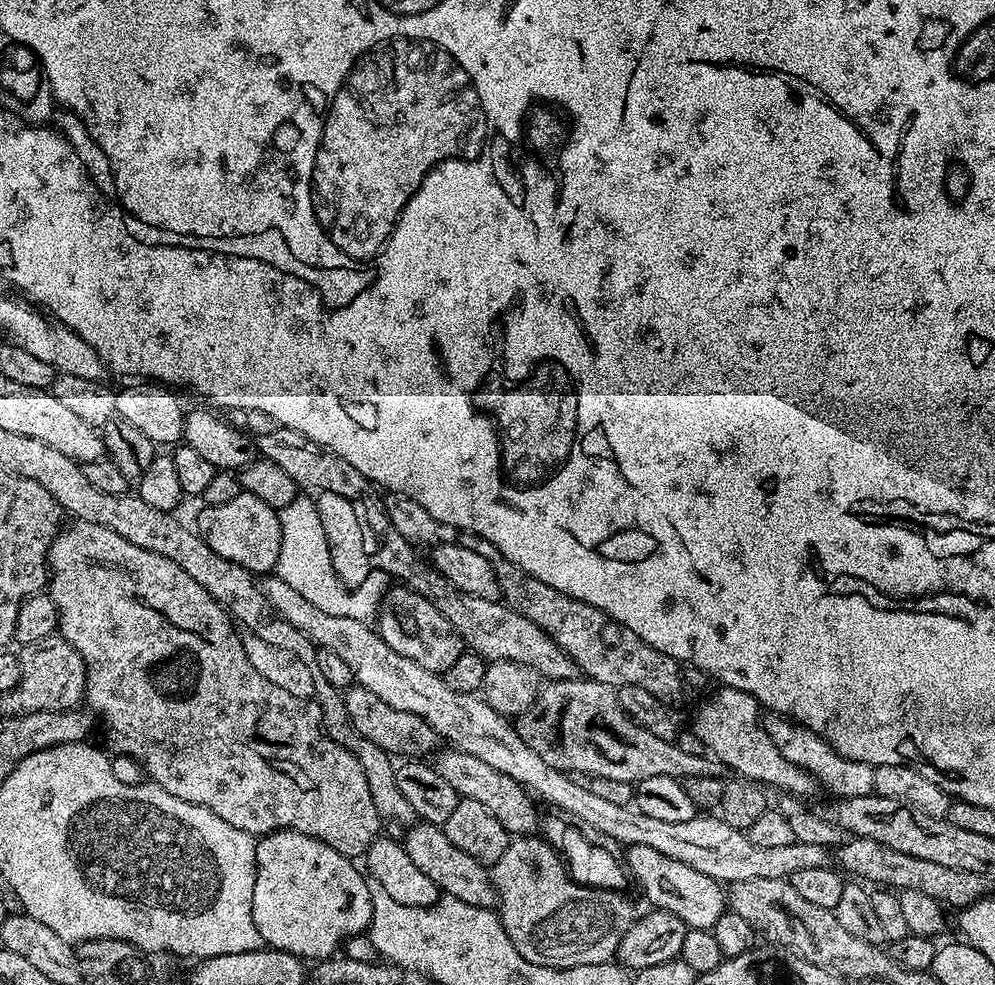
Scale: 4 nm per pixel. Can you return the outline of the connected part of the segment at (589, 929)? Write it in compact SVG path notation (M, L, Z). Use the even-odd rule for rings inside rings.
M535 835L521 836L513 839L508 845L506 854L491 865L490 875L496 885L498 915L500 925L506 930L510 942L526 958L526 962L534 962L547 968L573 968L574 966L590 966L591 964L607 964L615 957L618 946L634 923L632 904L620 890L607 888L587 888L575 884L557 849L542 841Z

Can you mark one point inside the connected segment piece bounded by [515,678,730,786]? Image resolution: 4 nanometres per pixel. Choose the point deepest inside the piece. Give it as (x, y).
(577, 725)

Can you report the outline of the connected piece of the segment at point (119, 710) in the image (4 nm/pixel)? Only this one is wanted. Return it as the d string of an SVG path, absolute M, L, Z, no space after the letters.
M76 520L69 528L67 525L52 541L52 548L48 551L48 571L50 575L46 592L51 596L60 615L59 635L63 636L66 642L70 642L74 650L78 650L86 666L84 700L87 707L98 717L99 723L100 720L104 723L109 738L116 743L115 751L119 755L137 760L147 779L166 790L166 794L174 794L174 798L182 798L182 802L194 802L194 806L202 806L218 814L222 822L230 822L230 826L246 830L254 837L285 830L301 832L326 842L326 846L338 850L338 854L349 858L363 857L368 847L381 835L382 829L378 810L374 810L374 798L370 796L370 786L366 786L366 774L362 774L362 766L358 766L358 758L354 758L350 750L346 750L324 733L324 725L320 723L320 707L315 699L303 700L294 697L258 674L247 660L241 633L236 633L238 628L232 617L217 600L206 594L206 590L202 590L202 586L198 586L198 582L194 582L194 578L190 578L190 574L186 574L186 570L182 570L182 566L178 566L178 562L170 562L170 558L162 558L162 554L142 550L142 546L126 542L122 534L114 534L114 530L106 526Z

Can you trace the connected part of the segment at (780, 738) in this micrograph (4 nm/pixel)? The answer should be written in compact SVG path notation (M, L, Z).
M768 714L763 717L766 734L770 734L770 742L782 752L782 758L818 781L821 789L833 792L836 798L862 798L874 793L874 767L866 762L854 762L846 759L838 750L834 750L820 735L806 726L788 719L787 716Z

